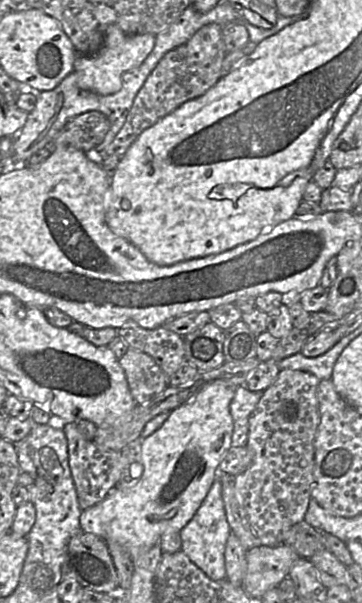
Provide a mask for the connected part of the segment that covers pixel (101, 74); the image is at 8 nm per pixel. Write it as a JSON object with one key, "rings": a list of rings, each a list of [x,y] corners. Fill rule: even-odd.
{"rings":[[[109,25],[100,49],[92,55],[77,55],[73,72],[76,74],[80,89],[98,95],[109,95],[118,92],[122,87],[122,76],[125,72],[137,68],[152,52],[155,46],[154,34],[127,34],[117,25]]]}

